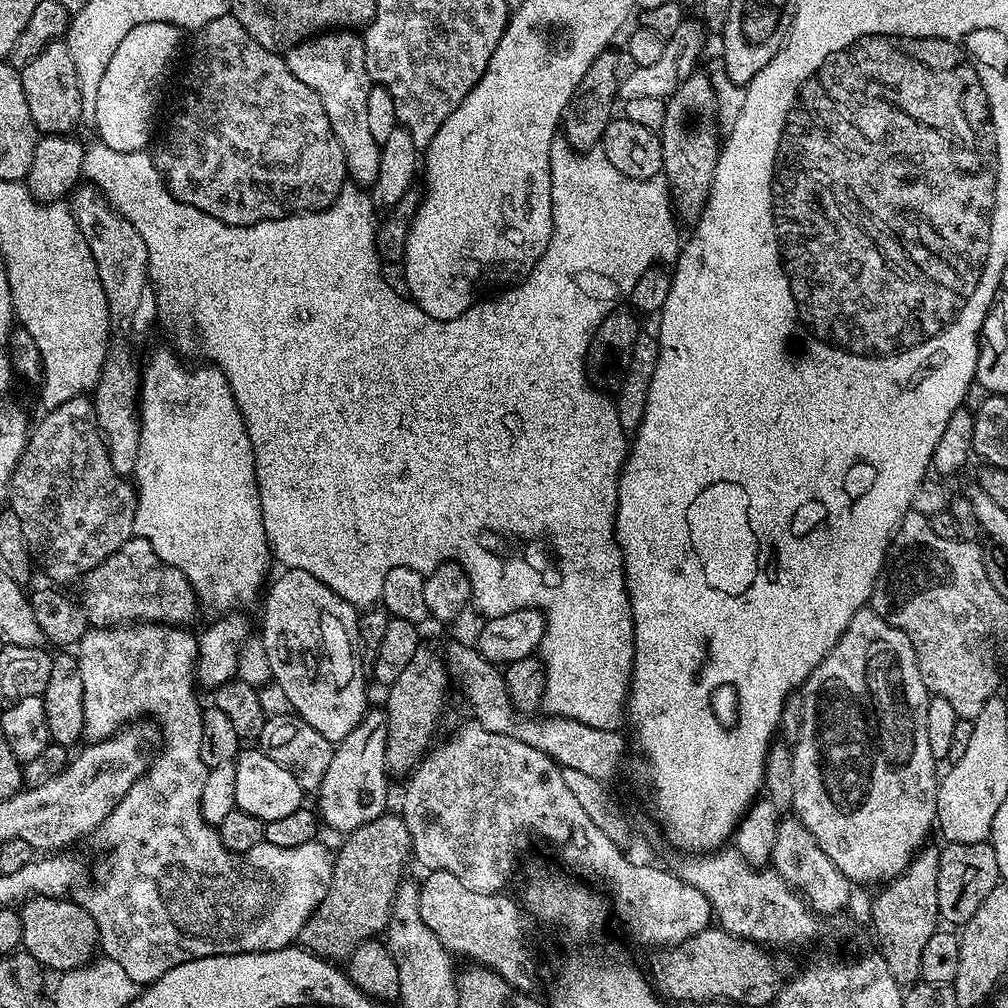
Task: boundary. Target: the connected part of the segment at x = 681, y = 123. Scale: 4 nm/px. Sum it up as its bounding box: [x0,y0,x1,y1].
[659,70,722,226]

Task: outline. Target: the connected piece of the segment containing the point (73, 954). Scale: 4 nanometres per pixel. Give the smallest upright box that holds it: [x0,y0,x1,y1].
[19,896,99,974]

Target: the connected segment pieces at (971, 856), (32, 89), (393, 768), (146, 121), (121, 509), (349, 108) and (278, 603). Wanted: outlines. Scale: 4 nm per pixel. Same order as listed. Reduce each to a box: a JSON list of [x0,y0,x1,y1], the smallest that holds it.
[[938,843,1001,926],[20,39,82,136],[386,646,449,777],[94,22,181,152],[8,395,136,582],[286,30,381,186],[259,568,368,742]]

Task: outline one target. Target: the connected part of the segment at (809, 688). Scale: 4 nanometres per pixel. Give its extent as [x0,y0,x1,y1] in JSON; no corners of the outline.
[792,607,938,885]

